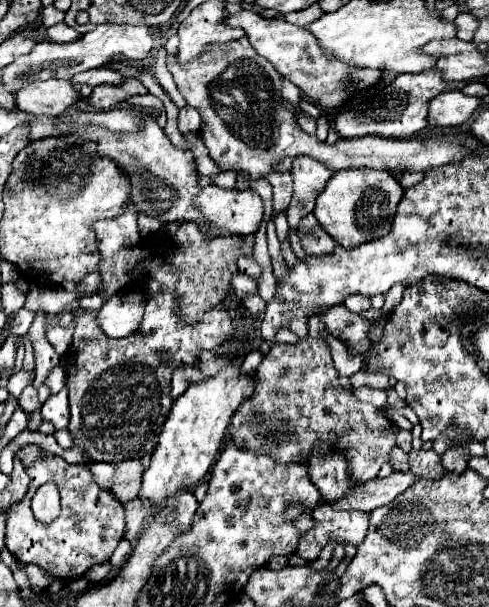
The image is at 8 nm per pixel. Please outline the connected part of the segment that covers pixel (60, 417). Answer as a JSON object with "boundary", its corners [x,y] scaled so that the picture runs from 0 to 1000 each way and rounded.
{"boundary":[[[133,638],[117,651],[104,651],[96,657],[96,664],[84,674],[84,684],[92,694],[104,694],[112,707],[133,707],[141,700],[141,661]]]}

